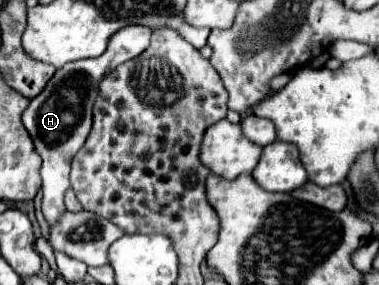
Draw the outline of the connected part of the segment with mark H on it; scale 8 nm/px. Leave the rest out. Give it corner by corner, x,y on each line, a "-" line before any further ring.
127,25
113,33
107,43
107,51
97,59
81,59
63,65
49,79
45,89
31,99
29,107
23,111
23,125
29,131
37,153
43,159
41,165
41,189
43,189
43,215
49,223
57,221
57,215
65,211
63,195
69,189
69,165
73,155
85,143
91,129
91,107
97,99
97,85
105,73
113,71
117,65
135,59
149,47
151,29
145,25

